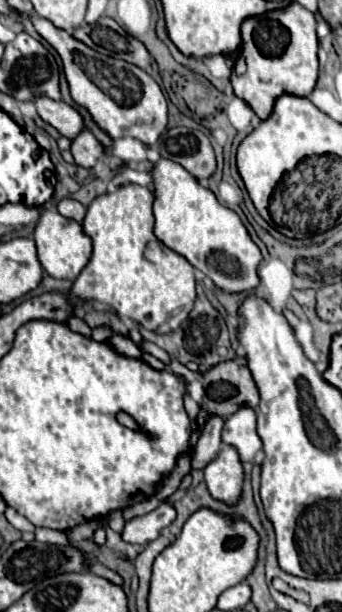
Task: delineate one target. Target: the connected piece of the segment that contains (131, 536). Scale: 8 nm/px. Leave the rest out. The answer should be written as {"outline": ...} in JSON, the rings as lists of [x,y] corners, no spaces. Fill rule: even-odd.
{"outline":[[[161,501],[161,505],[159,505],[155,511],[127,521],[121,537],[123,537],[127,543],[147,545],[147,543],[155,541],[167,525],[173,523],[175,515],[177,515],[177,513],[175,513],[175,507],[173,507],[169,501]]]}

